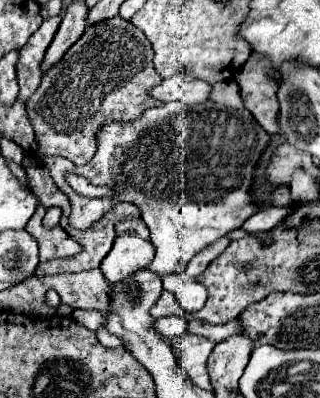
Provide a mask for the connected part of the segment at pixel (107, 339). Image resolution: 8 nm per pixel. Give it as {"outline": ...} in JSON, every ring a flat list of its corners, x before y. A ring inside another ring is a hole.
{"outline":[[98,329,96,335,98,335,98,339,102,341,104,347,124,347,124,343,122,343,120,337,116,337,116,335,112,335,112,333,104,331,104,329]]}

